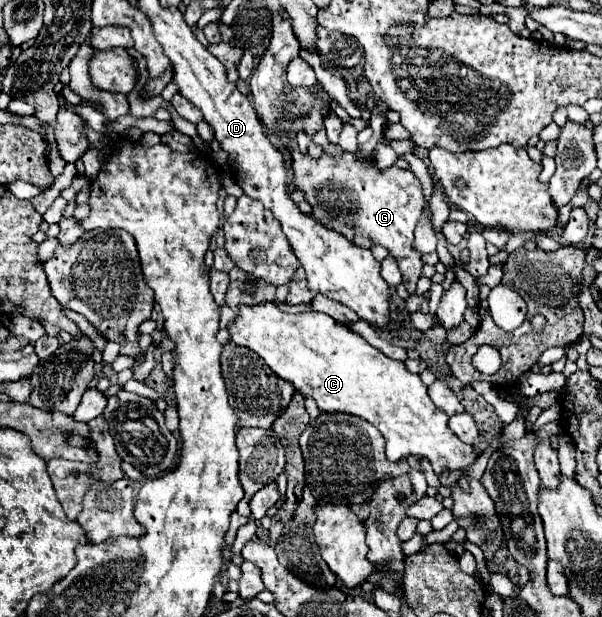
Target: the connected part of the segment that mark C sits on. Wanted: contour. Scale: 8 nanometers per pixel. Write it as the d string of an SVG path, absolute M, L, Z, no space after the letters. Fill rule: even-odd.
M260 302L256 306L240 306L236 320L228 324L228 332L238 346L246 346L254 350L260 358L264 358L264 362L272 368L276 376L294 384L294 388L302 396L312 396L322 412L346 412L374 424L386 440L388 460L400 460L410 454L416 454L418 458L428 458L436 474L442 474L444 468L466 470L468 464L476 460L474 448L460 442L456 434L452 434L446 422L446 414L434 406L418 374L408 372L404 362L390 360L388 356L384 356L378 348L370 346L362 336L352 332L348 326L340 326L328 314L322 312L304 312L304 316L288 314L282 312L274 302Z

